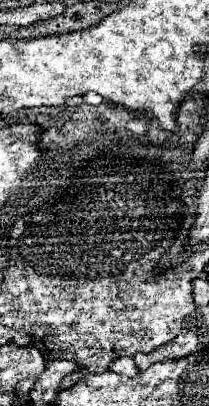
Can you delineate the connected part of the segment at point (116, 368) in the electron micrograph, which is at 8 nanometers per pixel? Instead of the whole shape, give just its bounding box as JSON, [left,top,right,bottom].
[109,357,139,377]

